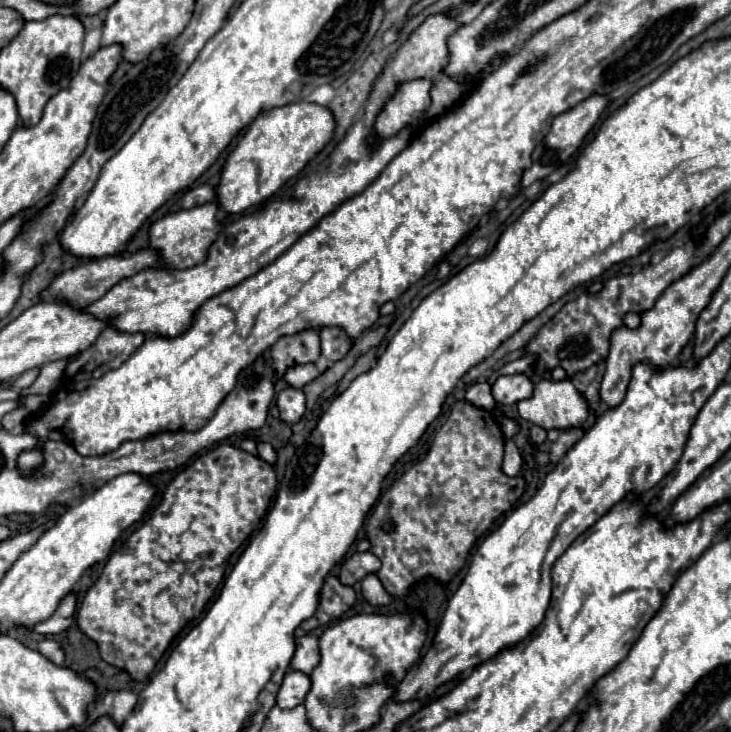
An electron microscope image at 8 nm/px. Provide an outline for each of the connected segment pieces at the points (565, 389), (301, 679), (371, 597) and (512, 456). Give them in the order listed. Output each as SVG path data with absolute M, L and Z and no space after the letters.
M570 378L566 380L540 380L534 388L534 396L528 400L518 402L518 412L524 420L540 426L540 428L556 428L556 430L568 430L578 428L588 418L588 400L582 392L572 384Z
M288 670L284 676L284 682L280 686L280 692L276 696L278 708L294 708L304 702L306 694L310 690L310 678L302 672Z
M368 574L362 580L362 596L372 604L372 606L388 606L390 604L390 594L384 590L382 582L378 580L376 574Z
M506 440L506 452L504 452L504 466L502 466L502 470L508 476L516 476L520 472L523 462L521 452L516 448L516 444L512 440Z

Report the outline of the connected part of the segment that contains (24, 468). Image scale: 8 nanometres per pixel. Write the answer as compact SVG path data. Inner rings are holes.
M32 450L32 452L22 452L20 458L18 458L18 468L24 476L28 476L28 472L40 468L42 464L42 454L38 450Z

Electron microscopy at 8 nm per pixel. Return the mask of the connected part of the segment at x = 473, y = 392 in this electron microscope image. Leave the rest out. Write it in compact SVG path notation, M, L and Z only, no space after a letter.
M482 382L482 384L474 384L468 392L466 392L466 400L470 404L474 404L476 408L482 410L492 410L494 408L494 400L492 400L492 386L490 382Z

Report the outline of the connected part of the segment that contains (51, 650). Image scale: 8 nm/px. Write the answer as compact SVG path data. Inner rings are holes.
M50 638L42 640L42 642L38 644L38 652L42 652L46 658L50 658L50 660L52 660L54 664L58 664L58 666L64 664L64 650L60 648L60 644L58 644L56 640L50 640Z

